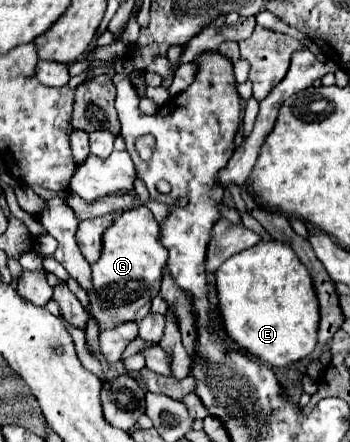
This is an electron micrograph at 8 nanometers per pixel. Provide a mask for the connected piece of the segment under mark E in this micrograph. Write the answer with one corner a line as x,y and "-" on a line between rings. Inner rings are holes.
259,242
221,264
215,272
219,316
225,334
253,358
271,368
289,366
317,346
319,308
311,276
289,244

